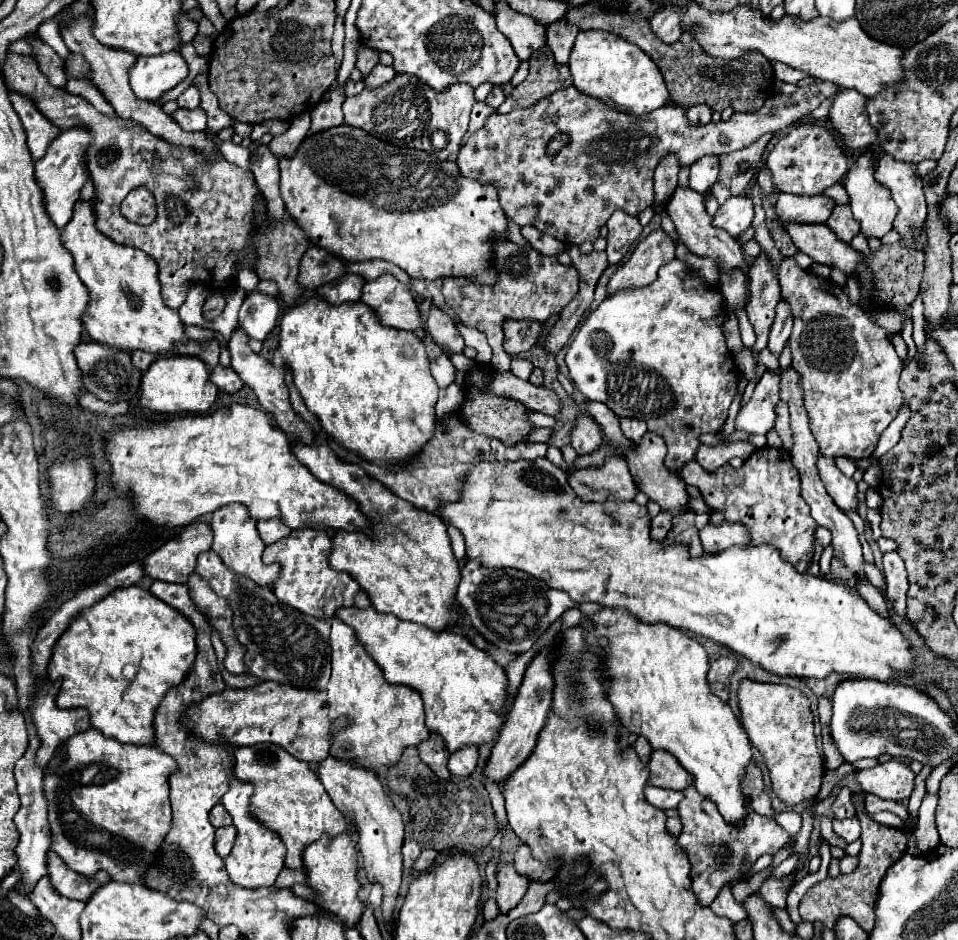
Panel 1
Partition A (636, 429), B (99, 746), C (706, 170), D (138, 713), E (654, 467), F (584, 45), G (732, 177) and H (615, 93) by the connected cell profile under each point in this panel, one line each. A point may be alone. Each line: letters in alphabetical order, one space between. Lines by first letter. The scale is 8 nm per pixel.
A
B
C
D
E
F H
G

